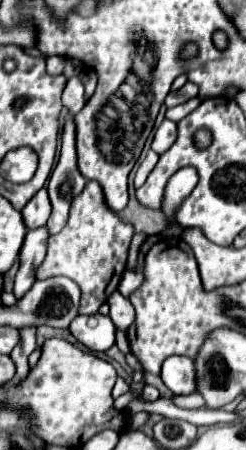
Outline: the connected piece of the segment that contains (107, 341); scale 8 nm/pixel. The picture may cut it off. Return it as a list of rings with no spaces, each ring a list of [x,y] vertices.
[[[91,314],[91,316],[77,316],[69,324],[71,334],[89,350],[105,352],[115,344],[115,326],[109,316]]]

